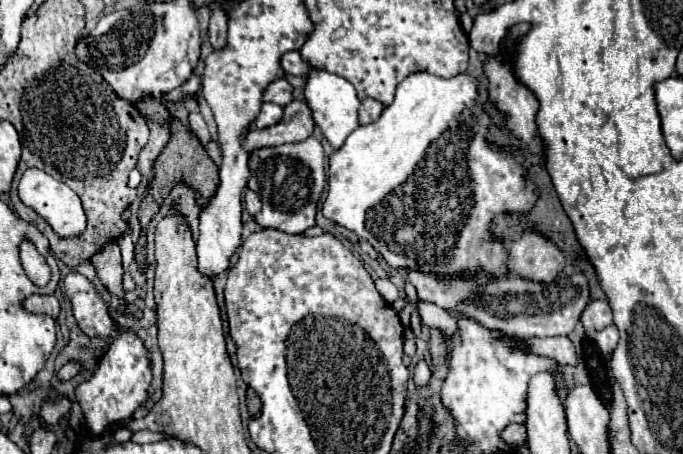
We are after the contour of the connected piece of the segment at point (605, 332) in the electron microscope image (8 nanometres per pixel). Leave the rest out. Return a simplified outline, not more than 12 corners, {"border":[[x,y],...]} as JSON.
{"border":[[616,325],[598,331],[594,339],[604,357],[618,345]]}

